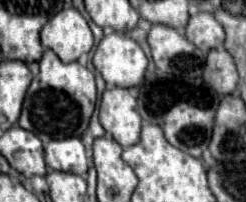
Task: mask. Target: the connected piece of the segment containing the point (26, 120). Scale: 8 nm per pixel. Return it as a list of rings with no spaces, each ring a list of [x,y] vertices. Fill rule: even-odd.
[[[45,50],[39,64],[41,64],[41,72],[39,76],[33,78],[27,90],[19,126],[31,130],[43,142],[49,138],[81,136],[89,126],[97,100],[93,74],[79,62],[69,62],[69,64],[61,62],[53,50]]]

